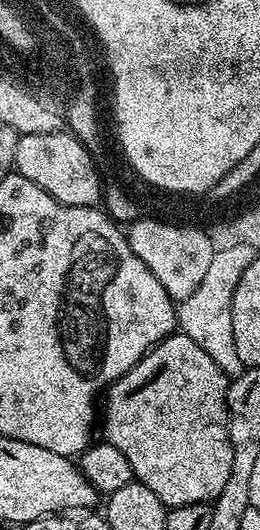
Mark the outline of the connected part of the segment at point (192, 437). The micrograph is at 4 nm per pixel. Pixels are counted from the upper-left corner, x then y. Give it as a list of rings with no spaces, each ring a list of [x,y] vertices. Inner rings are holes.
[[[177,331],[159,341],[137,365],[126,371],[126,375],[108,386],[103,398],[103,436],[111,445],[118,447],[126,459],[130,459],[133,478],[150,487],[150,491],[162,499],[164,506],[211,503],[222,487],[226,487],[226,479],[230,479],[230,463],[234,463],[228,434],[229,384],[230,378],[217,363],[192,338]]]

